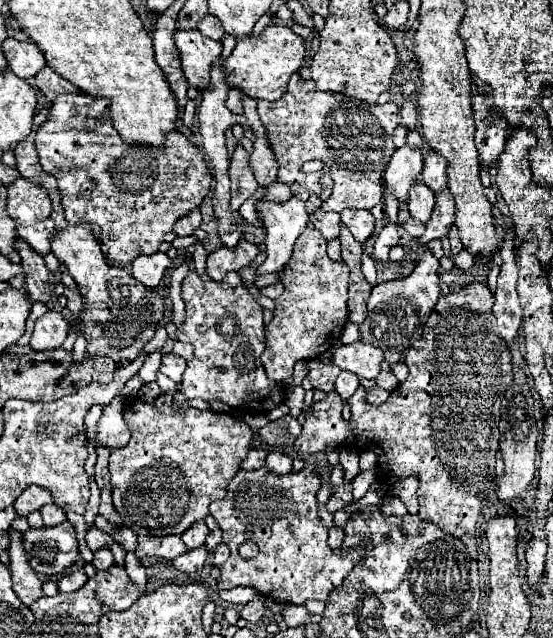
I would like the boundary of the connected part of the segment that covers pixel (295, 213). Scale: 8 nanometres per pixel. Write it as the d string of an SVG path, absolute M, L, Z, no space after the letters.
M293 196L289 202L257 202L257 210L265 224L265 246L267 260L257 268L257 276L265 276L271 272L281 272L283 266L291 260L293 244L299 234L307 228L309 212L305 210L305 202Z

